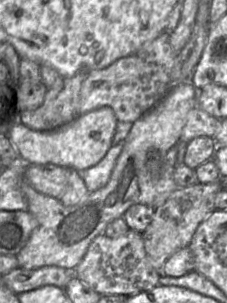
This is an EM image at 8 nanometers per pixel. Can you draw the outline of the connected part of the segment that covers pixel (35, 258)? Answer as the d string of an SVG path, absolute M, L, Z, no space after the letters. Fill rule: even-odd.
M184 81L172 87L166 95L146 114L137 119L130 129L107 184L91 192L74 206L64 206L57 198L36 191L24 178L21 191L26 198L28 211L37 220L26 245L16 255L18 267L36 269L44 266L58 266L75 269L84 258L91 242L104 234L110 222L123 217L135 204L152 208L163 205L170 194L179 188L174 181L175 166L171 166L166 153L181 137L187 115L197 106L198 92L191 81ZM151 150L159 153L159 177L154 177L147 168L147 156Z

